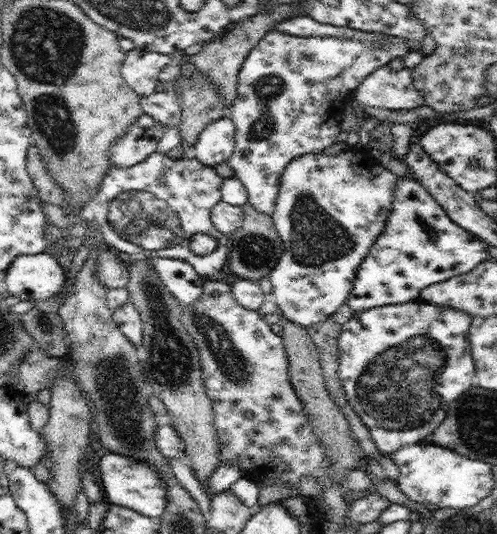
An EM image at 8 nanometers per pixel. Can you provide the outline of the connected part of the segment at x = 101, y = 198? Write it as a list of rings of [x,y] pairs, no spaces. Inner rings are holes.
[[[153,152],[145,161],[133,167],[111,166],[107,175],[103,176],[100,188],[86,202],[83,213],[90,220],[97,221],[99,230],[103,232],[106,246],[131,255],[135,260],[148,257],[182,259],[190,263],[202,276],[213,279],[226,273],[228,236],[221,233],[210,218],[211,210],[222,200],[220,187],[224,178],[215,172],[213,167],[201,163],[197,158],[186,155],[171,158],[160,152]],[[206,233],[217,238],[219,245],[209,255],[195,255],[189,244],[193,235]]]

